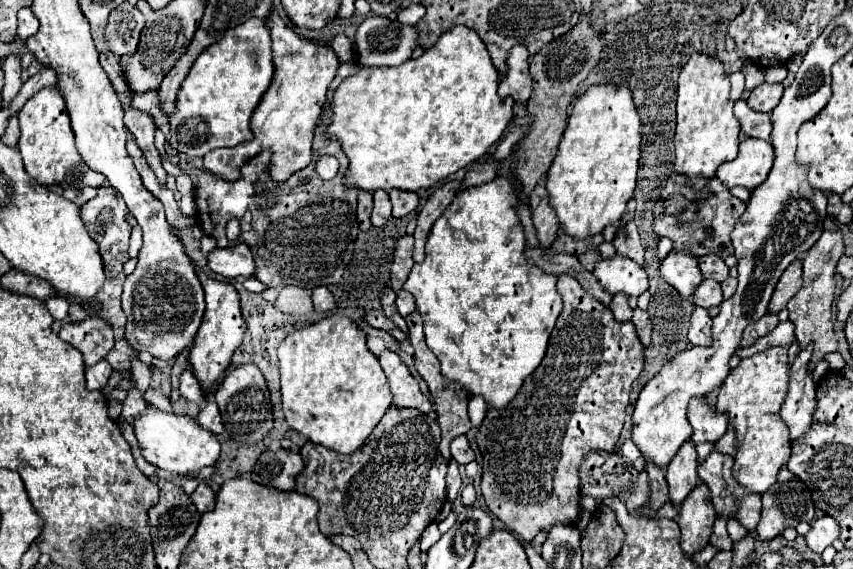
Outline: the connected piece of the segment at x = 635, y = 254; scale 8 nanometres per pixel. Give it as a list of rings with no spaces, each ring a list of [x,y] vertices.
[[[627,223],[625,229],[613,239],[613,245],[617,249],[619,255],[623,257],[629,257],[633,259],[635,263],[639,263],[643,267],[645,263],[645,251],[643,251],[643,245],[641,245],[641,239],[639,239],[639,233],[637,233],[637,227],[635,223]]]

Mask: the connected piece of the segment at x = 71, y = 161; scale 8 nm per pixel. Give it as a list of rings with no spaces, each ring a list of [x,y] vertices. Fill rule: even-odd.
[[[45,87],[37,95],[33,95],[23,109],[19,111],[19,125],[21,125],[21,137],[19,137],[19,151],[23,155],[23,165],[25,171],[41,185],[61,185],[63,189],[67,187],[103,187],[105,177],[101,173],[95,173],[85,165],[81,155],[77,153],[75,147],[75,135],[69,123],[69,113],[65,109],[65,99],[55,87]]]

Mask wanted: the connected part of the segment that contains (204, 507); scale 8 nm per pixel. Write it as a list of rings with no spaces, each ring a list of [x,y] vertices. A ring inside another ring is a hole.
[[[199,483],[199,487],[195,489],[195,493],[191,495],[191,501],[195,503],[195,507],[205,513],[205,511],[211,511],[215,507],[215,493],[213,489],[207,485],[207,483]]]

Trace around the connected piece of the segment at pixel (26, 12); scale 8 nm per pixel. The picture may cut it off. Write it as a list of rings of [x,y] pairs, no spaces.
[[[21,9],[21,11],[19,11],[17,35],[19,35],[21,39],[27,39],[27,37],[31,37],[33,33],[37,33],[37,29],[39,29],[39,21],[37,21],[37,17],[33,15],[33,11],[31,11],[31,9]]]

